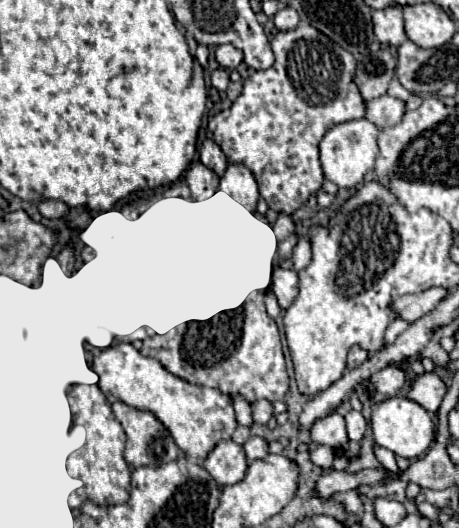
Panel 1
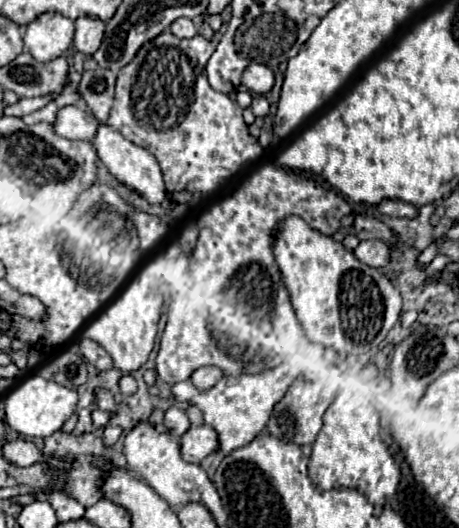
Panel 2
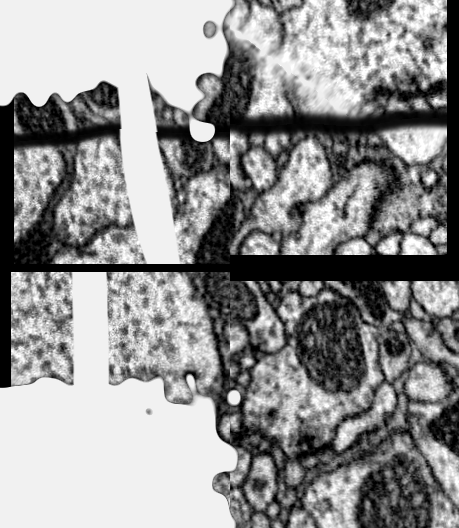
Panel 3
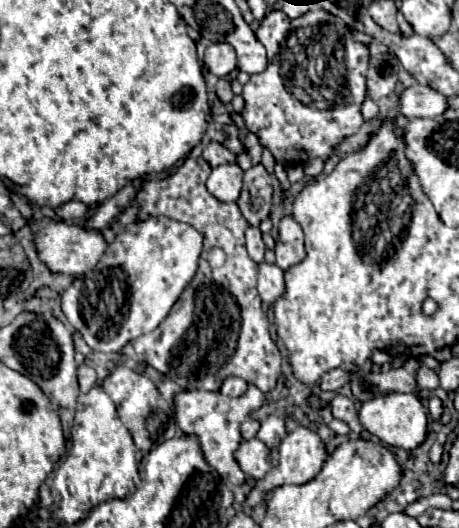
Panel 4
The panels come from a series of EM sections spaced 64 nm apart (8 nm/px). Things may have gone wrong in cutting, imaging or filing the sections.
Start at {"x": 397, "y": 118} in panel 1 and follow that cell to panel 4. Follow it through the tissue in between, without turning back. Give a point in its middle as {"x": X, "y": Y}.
{"x": 420, "y": 101}

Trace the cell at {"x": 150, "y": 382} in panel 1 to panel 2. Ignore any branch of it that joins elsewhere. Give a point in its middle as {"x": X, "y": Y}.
{"x": 236, "y": 407}

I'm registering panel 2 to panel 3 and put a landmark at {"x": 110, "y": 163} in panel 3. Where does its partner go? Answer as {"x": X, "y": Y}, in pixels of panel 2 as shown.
{"x": 337, "y": 423}

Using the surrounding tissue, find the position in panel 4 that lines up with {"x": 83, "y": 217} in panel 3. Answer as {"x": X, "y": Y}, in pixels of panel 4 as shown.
{"x": 79, "y": 489}

